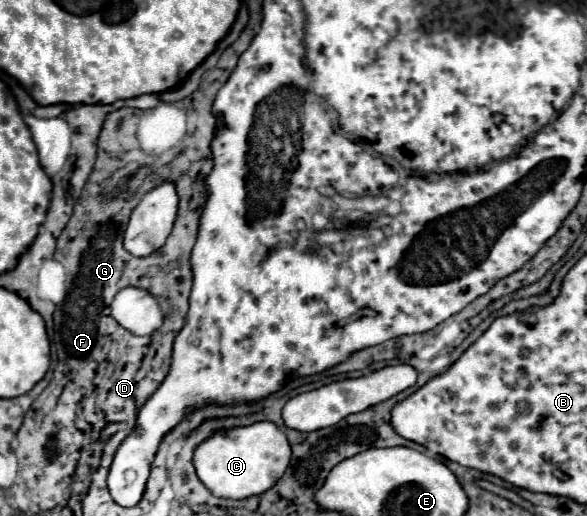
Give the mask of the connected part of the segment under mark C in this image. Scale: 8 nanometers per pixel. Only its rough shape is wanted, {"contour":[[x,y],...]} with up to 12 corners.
{"contour":[[273,422],[215,432],[195,452],[217,498],[267,492],[291,448]]}

